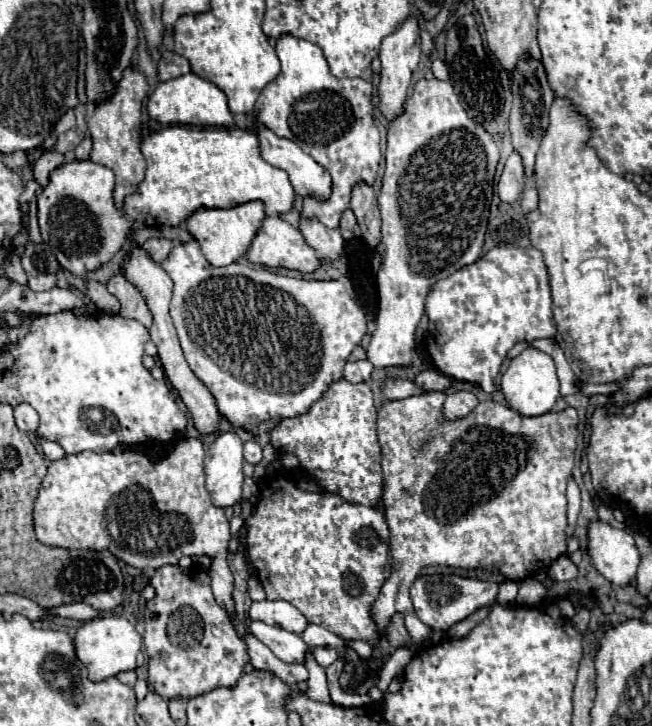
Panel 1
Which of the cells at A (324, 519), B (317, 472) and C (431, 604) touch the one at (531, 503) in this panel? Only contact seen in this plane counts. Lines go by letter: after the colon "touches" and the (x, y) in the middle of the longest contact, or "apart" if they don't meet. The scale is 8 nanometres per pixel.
A: touches (387, 575)
B: touches (381, 457)
C: touches (413, 607)

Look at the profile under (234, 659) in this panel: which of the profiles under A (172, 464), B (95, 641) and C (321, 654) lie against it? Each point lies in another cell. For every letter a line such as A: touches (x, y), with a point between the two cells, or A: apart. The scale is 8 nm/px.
A: touches (216, 598)
B: touches (143, 640)
C: apart

